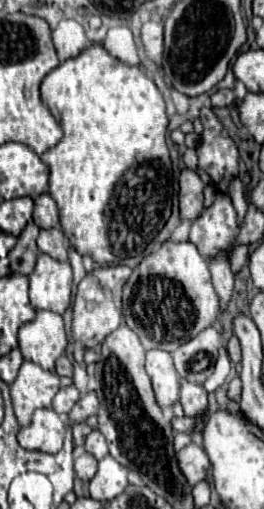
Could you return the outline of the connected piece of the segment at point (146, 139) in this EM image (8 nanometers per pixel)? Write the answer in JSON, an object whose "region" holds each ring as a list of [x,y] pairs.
{"region":[[[94,44],[94,48],[86,48],[82,56],[66,60],[54,68],[42,80],[40,92],[42,102],[64,132],[62,140],[40,156],[40,160],[50,168],[50,196],[58,204],[64,236],[78,254],[88,254],[98,264],[118,264],[130,256],[142,256],[144,248],[170,218],[174,196],[170,154],[166,146],[168,116],[160,90],[140,72],[140,68],[122,64],[112,58],[104,46]]]}

